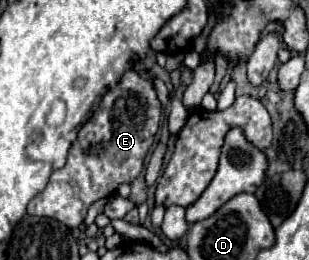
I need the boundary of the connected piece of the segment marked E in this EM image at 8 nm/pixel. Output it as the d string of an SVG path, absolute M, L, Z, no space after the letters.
M126 71L122 81L102 97L94 117L82 125L66 165L54 171L46 189L28 203L28 215L58 219L70 229L80 227L92 203L110 199L122 183L132 183L142 173L144 157L160 127L160 115L162 105L154 85L136 71Z

